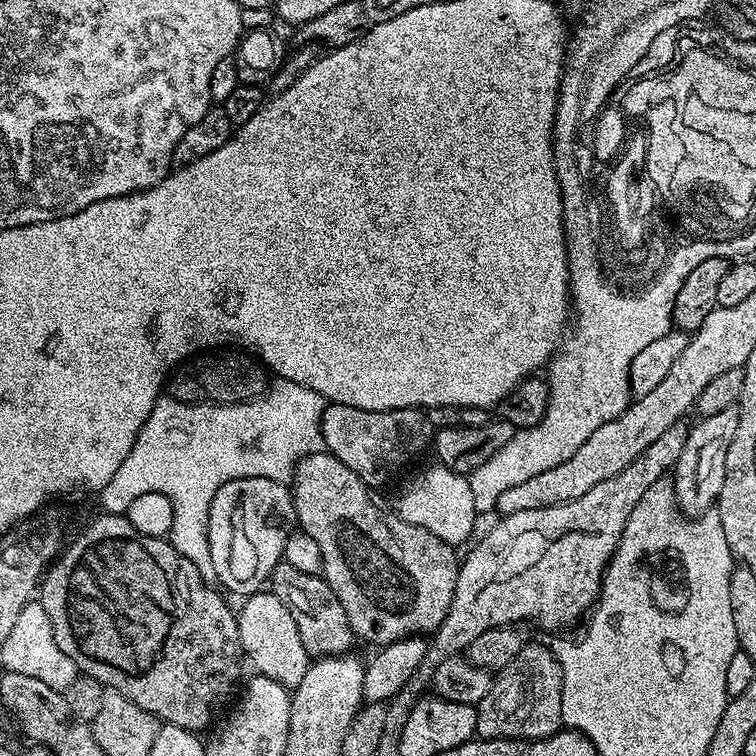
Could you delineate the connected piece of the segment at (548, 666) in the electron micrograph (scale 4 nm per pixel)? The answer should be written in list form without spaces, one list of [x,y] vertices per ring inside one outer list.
[[[530,642],[510,666],[495,673],[490,690],[480,704],[475,705],[476,736],[482,740],[545,740],[561,731],[562,718],[562,666],[556,660],[555,651],[544,644]]]

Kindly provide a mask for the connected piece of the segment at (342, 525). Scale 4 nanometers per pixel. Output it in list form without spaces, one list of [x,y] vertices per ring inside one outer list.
[[[321,450],[296,463],[296,474],[290,481],[296,523],[299,531],[310,534],[322,549],[324,580],[338,594],[342,610],[350,622],[353,633],[372,646],[393,644],[411,636],[435,633],[444,623],[454,598],[454,586],[460,573],[457,549],[442,542],[430,530],[414,526],[396,515],[395,511],[380,508],[380,500],[373,489],[354,470],[350,470],[327,450]]]

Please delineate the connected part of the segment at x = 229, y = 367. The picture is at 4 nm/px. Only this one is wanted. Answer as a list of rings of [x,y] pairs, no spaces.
[[[232,346],[213,348],[189,356],[169,375],[167,395],[187,404],[243,404],[264,395],[269,387],[269,373],[255,356]]]

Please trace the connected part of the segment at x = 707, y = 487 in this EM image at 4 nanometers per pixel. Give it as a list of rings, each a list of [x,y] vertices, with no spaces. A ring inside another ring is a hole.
[[[733,406],[719,411],[718,414],[697,419],[697,424],[693,423],[689,427],[686,446],[682,446],[682,454],[674,469],[676,504],[685,516],[701,516],[720,499],[722,482],[726,478],[726,454],[730,450],[730,440],[734,438],[739,417],[739,407]]]

